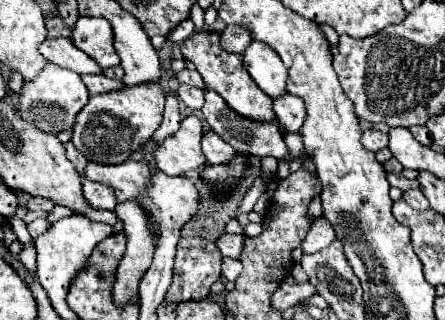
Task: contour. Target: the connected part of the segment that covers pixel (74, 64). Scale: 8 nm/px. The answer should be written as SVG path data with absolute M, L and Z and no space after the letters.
M55 37L55 39L45 39L39 47L41 55L47 59L47 63L59 65L63 69L75 71L79 75L85 73L101 73L97 63L89 59L83 51L79 51L69 37Z

